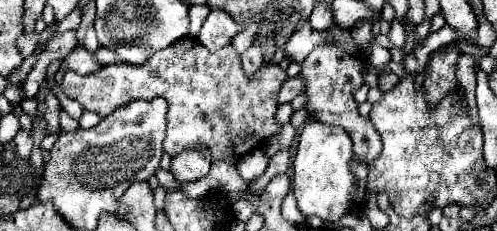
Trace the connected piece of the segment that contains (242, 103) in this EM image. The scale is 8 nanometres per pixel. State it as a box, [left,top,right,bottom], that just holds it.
[63,21,289,165]

